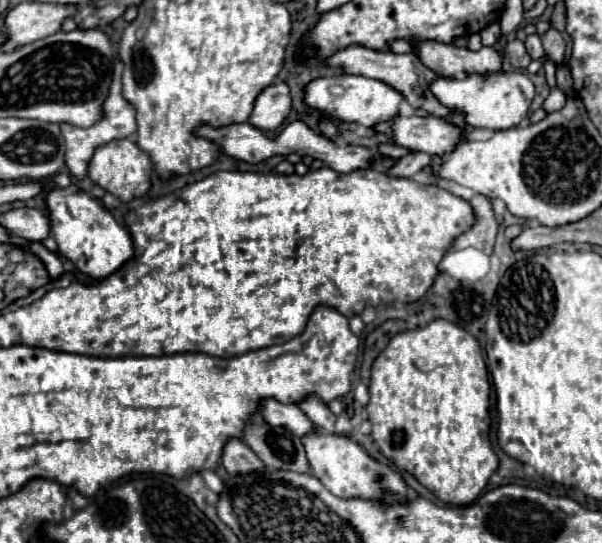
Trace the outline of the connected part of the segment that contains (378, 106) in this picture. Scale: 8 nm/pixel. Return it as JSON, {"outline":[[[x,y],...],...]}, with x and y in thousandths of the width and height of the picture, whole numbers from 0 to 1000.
{"outline":[[[565,134],[558,142],[533,142],[510,157],[507,190],[520,201],[540,204],[566,223],[590,223],[606,234],[623,234],[633,223],[653,223],[663,212],[669,175],[636,149],[623,149],[600,138]]]}

